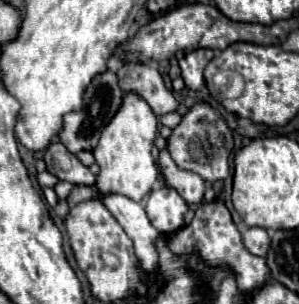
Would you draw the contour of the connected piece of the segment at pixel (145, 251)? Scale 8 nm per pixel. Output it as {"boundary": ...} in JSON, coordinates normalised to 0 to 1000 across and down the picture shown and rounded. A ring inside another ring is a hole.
{"boundary":[[[355,641],[348,674],[375,701],[375,714],[408,740],[421,773],[448,793],[448,826],[455,826],[455,845],[468,852],[475,898],[488,911],[528,918],[522,793],[528,780],[548,780],[548,773],[508,747],[482,681],[415,641]]]}

